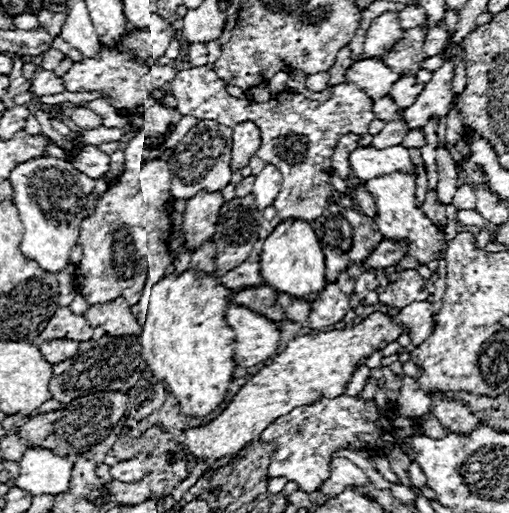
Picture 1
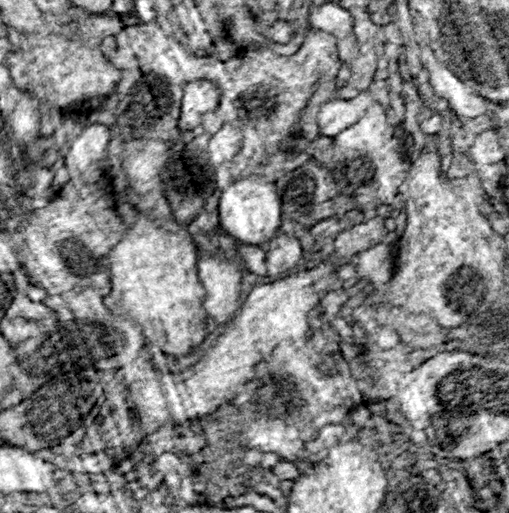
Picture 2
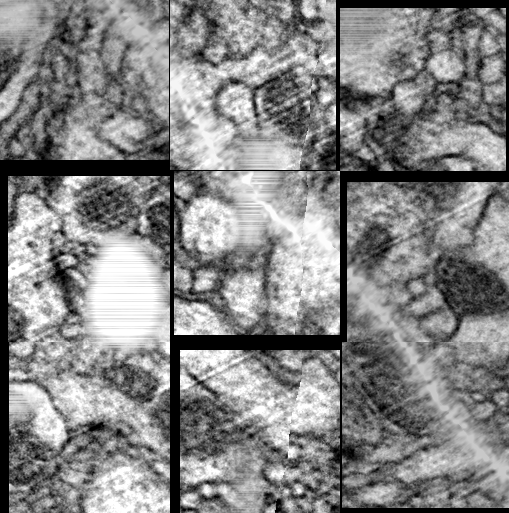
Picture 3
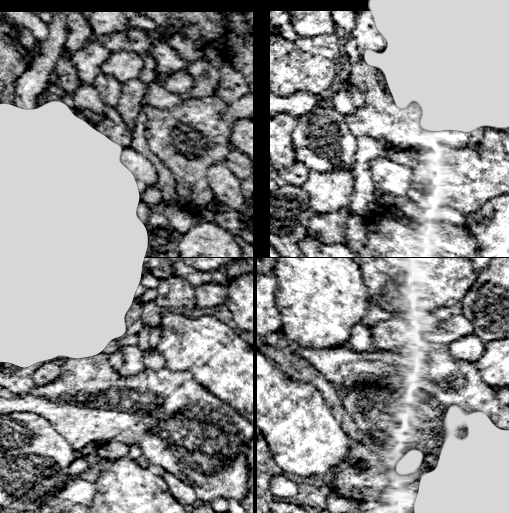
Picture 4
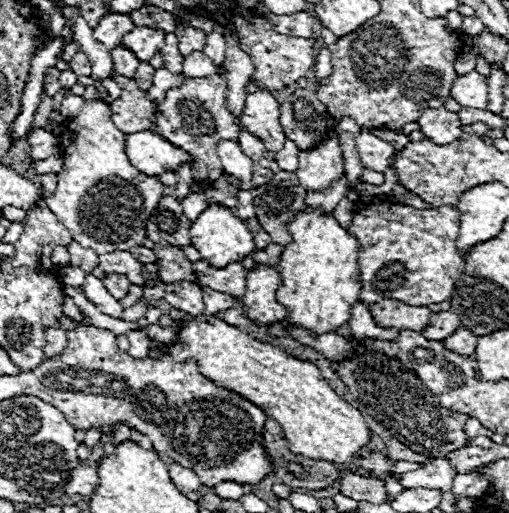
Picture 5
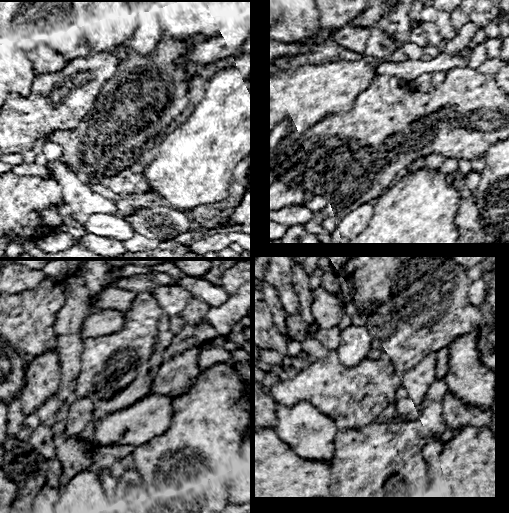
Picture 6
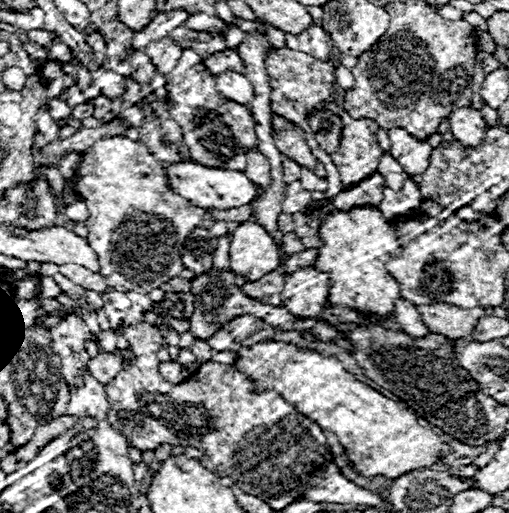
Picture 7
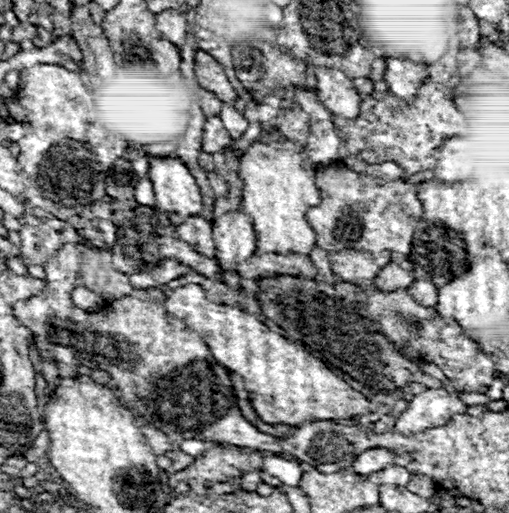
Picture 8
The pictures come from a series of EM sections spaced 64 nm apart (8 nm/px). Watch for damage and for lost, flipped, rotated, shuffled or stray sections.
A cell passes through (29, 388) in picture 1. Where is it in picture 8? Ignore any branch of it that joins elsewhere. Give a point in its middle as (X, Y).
(479, 300)

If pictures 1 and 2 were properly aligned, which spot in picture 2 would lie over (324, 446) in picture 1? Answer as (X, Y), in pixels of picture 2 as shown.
(305, 413)

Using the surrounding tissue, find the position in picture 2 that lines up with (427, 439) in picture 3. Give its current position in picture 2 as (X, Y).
(41, 452)

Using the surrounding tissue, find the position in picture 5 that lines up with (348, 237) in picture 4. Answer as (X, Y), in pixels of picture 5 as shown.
(335, 221)

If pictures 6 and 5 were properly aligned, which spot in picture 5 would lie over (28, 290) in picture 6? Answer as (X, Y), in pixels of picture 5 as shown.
(279, 31)

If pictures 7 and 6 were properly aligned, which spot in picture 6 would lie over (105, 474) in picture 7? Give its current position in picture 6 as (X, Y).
(508, 171)

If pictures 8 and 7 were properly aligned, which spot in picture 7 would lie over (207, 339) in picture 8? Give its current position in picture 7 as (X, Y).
(292, 393)

